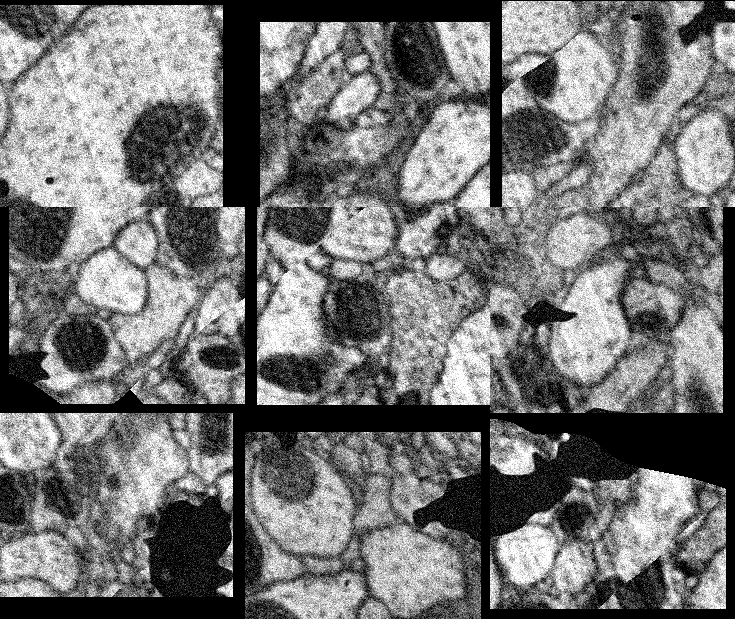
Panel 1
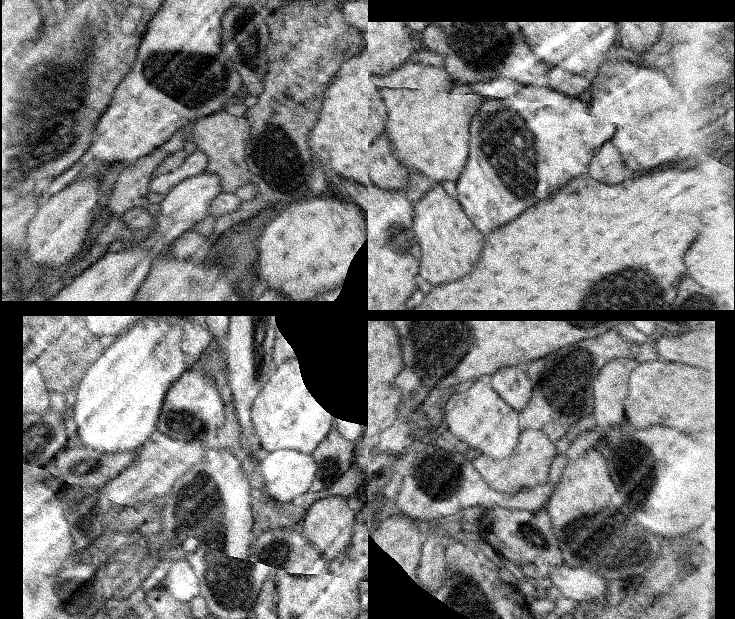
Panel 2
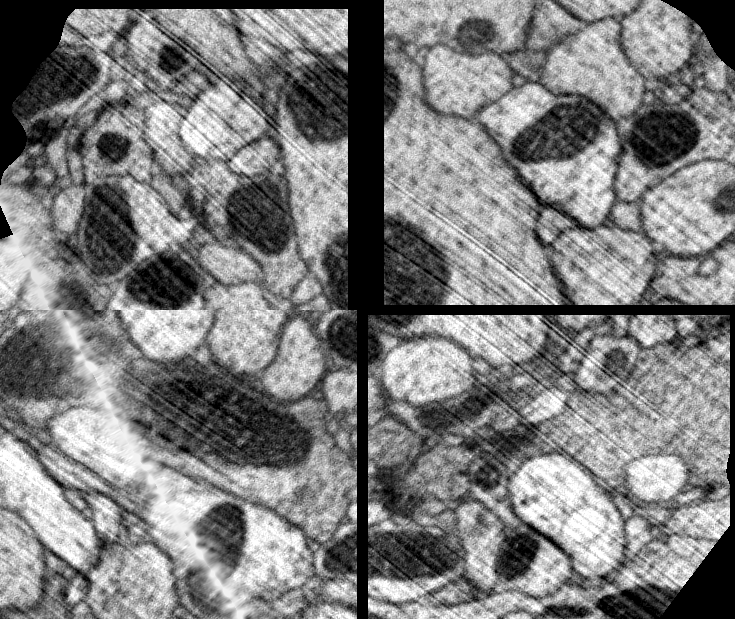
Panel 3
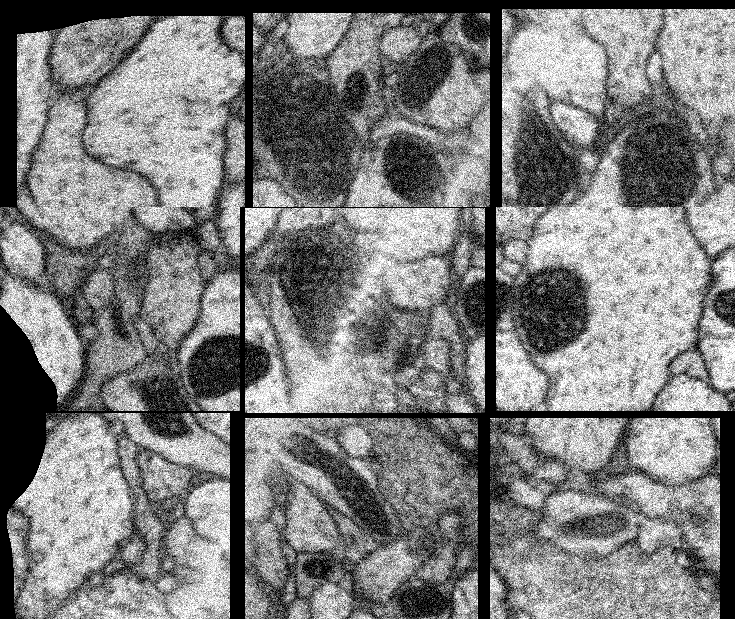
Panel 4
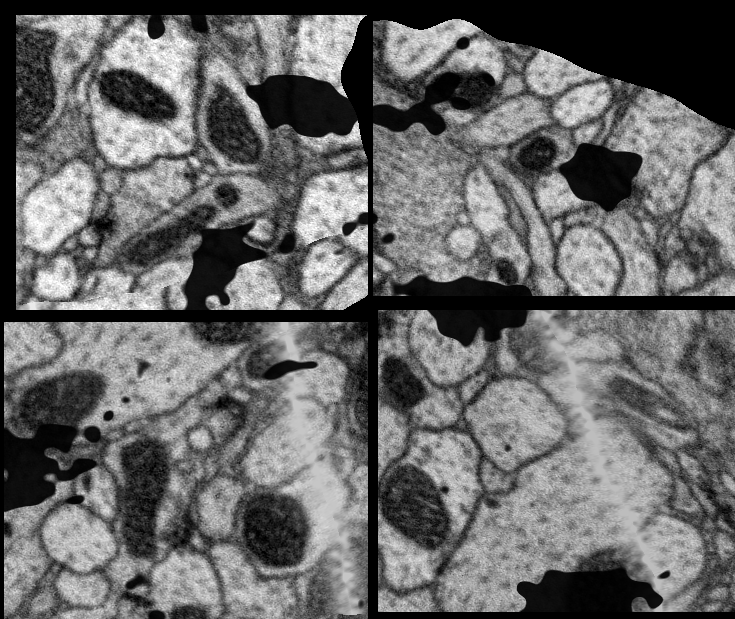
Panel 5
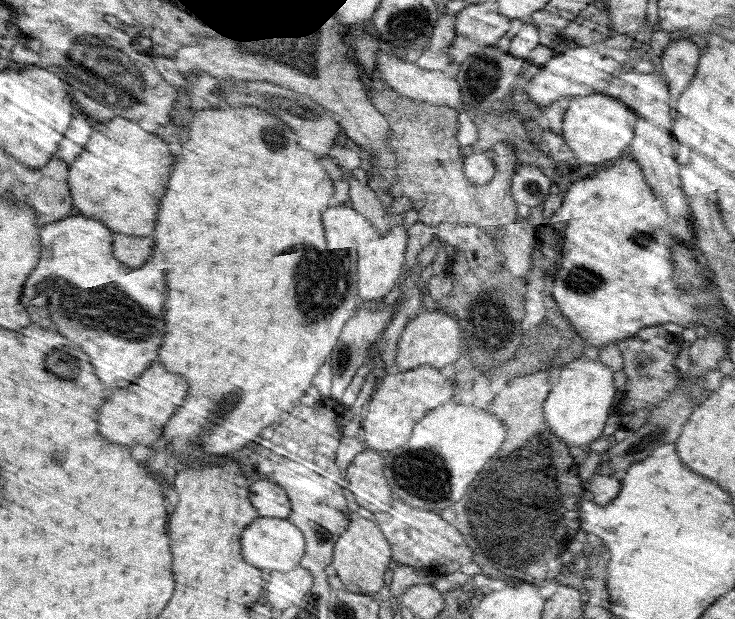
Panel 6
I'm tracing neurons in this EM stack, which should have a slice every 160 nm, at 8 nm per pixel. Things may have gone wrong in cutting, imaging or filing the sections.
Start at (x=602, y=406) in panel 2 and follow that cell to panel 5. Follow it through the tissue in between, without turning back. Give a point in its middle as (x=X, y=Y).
(x=219, y=503)

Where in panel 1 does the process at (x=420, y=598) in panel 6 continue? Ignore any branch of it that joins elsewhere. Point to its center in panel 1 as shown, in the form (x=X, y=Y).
(x=514, y=191)

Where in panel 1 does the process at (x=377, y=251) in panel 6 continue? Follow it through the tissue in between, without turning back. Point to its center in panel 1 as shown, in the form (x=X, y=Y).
(x=24, y=436)

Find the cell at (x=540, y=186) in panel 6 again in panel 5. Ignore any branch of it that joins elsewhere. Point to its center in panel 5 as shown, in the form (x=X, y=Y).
(x=511, y=269)

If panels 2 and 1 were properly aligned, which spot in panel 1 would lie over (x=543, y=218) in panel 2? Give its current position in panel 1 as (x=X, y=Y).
(x=73, y=54)

